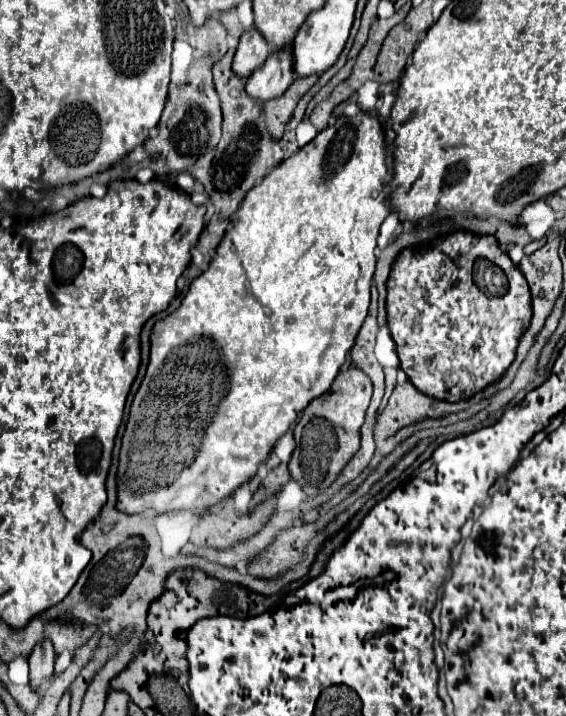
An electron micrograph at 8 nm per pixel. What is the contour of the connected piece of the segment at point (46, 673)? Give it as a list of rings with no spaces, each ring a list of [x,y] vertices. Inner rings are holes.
[[[44,640],[40,642],[32,656],[28,658],[28,666],[30,666],[30,686],[34,690],[40,690],[42,684],[52,678],[52,672],[54,672],[54,648],[50,644],[50,640]]]

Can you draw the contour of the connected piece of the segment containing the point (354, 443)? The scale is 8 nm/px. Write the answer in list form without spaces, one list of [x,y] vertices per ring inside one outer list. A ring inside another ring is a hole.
[[[348,366],[336,376],[332,388],[324,396],[312,400],[302,412],[300,422],[294,428],[296,448],[288,462],[288,470],[294,482],[302,486],[316,486],[318,492],[326,490],[344,470],[348,460],[360,450],[360,426],[364,424],[366,408],[370,404],[372,384],[364,372]]]

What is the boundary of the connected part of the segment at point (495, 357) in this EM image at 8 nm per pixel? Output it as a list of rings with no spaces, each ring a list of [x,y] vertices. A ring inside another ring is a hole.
[[[454,232],[434,244],[428,244],[426,248],[408,248],[398,256],[386,288],[388,328],[392,340],[396,342],[402,370],[422,394],[444,402],[468,400],[476,392],[484,390],[488,384],[498,382],[514,362],[518,338],[528,330],[528,324],[532,320],[532,300],[528,282],[518,270],[518,266],[500,248],[494,236]],[[478,258],[494,258],[494,264],[504,270],[510,282],[510,290],[504,296],[488,298],[472,282],[472,266]]]

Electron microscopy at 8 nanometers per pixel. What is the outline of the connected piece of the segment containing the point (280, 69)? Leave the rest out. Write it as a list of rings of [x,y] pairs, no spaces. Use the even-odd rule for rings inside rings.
[[[284,48],[280,52],[270,54],[264,66],[260,66],[246,80],[246,92],[254,100],[260,100],[260,104],[266,104],[268,100],[282,96],[292,84],[292,80],[292,54],[290,48]]]

